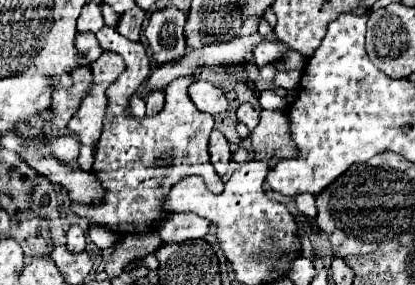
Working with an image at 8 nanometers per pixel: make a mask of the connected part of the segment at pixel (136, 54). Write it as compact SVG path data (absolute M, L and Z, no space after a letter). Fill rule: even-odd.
M103 25L99 33L95 33L99 45L109 51L117 51L125 63L125 73L107 89L107 113L103 123L103 133L97 143L93 171L101 181L103 189L107 191L105 199L99 205L83 207L73 203L73 211L89 221L97 221L99 225L115 231L115 233L149 233L157 229L157 225L165 219L161 205L165 193L171 189L173 183L187 175L201 175L213 193L223 191L223 181L215 173L209 161L209 133L213 129L213 117L207 113L197 111L191 105L187 95L187 87L197 81L197 75L185 75L173 81L165 89L165 107L155 117L135 119L127 111L127 99L143 85L149 75L149 57L145 47L133 43L117 33L117 29ZM179 147L179 149L171 149ZM179 151L179 153L175 153Z

